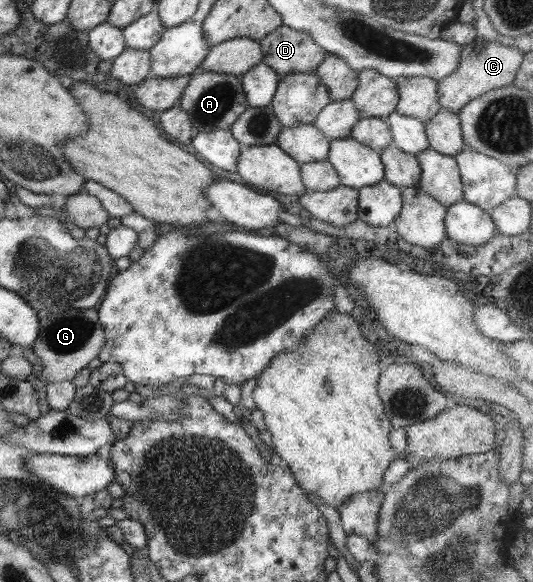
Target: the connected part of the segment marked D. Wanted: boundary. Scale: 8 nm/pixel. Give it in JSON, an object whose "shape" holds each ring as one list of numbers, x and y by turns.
{"shape":[[286,26,274,28,260,41,262,62,279,76,309,72,314,73,327,52,313,42,309,33]]}

